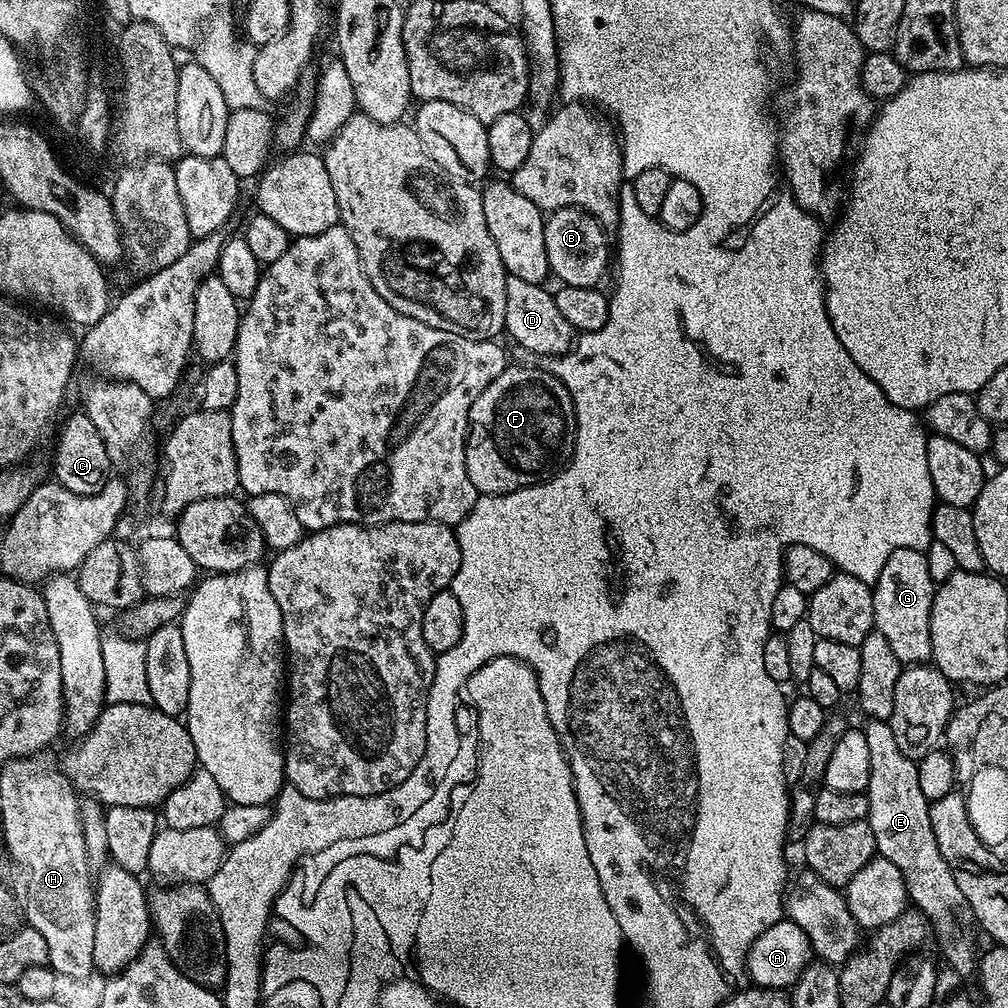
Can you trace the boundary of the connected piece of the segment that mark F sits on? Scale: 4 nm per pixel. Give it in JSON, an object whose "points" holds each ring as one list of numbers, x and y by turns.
{"points":[[509,363,470,406,468,438,464,442,466,474,470,482,474,482,477,493,505,496,508,492,529,488,532,484,542,484,555,476,572,459,575,445,574,402,564,383,547,367,531,368,528,364]]}

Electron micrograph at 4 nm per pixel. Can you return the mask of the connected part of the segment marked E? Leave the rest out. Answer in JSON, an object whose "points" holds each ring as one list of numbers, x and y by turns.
{"points":[[886,720,867,721,862,731,866,746,870,749,870,774,868,775,868,818,871,830,874,832,874,841,877,843,876,851,898,870,902,870,902,878,908,883,908,899,921,912,923,919,930,925,934,933,934,940,940,943,940,952,944,960,960,976,968,976,977,971,978,951,972,945,972,932,964,924,973,923,972,912,968,909,966,898,962,890,958,890,958,882,954,882,952,865,947,858,938,850,938,838,934,838,934,826,930,826,930,800,925,796,924,788,918,786,917,761,906,758,902,750,898,750,898,742,894,739,894,730]]}

